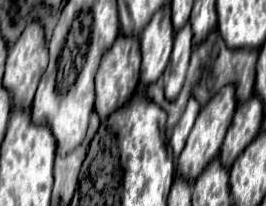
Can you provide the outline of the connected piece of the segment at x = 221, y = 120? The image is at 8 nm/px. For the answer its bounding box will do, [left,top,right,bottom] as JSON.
[178,85,238,181]

